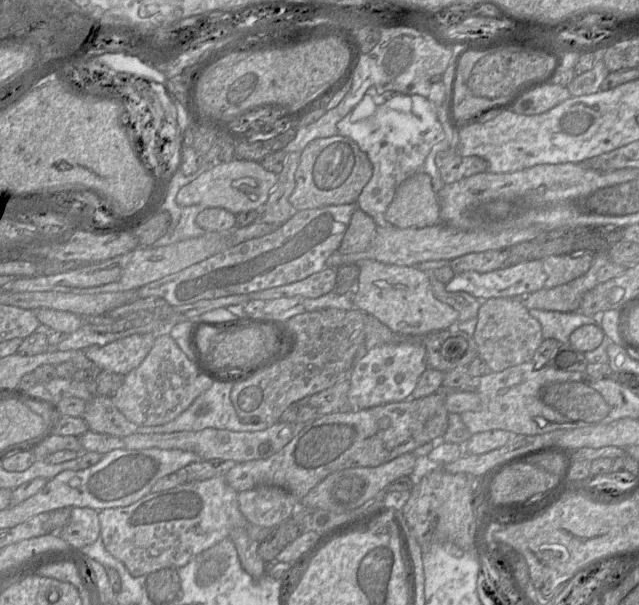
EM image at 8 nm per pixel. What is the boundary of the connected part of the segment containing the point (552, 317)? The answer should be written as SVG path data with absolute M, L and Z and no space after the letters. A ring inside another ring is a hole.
M541 309L529 311L541 324L543 339L554 338L560 343L570 343L571 333L584 324L601 326L599 316L587 316L579 311L561 312Z

